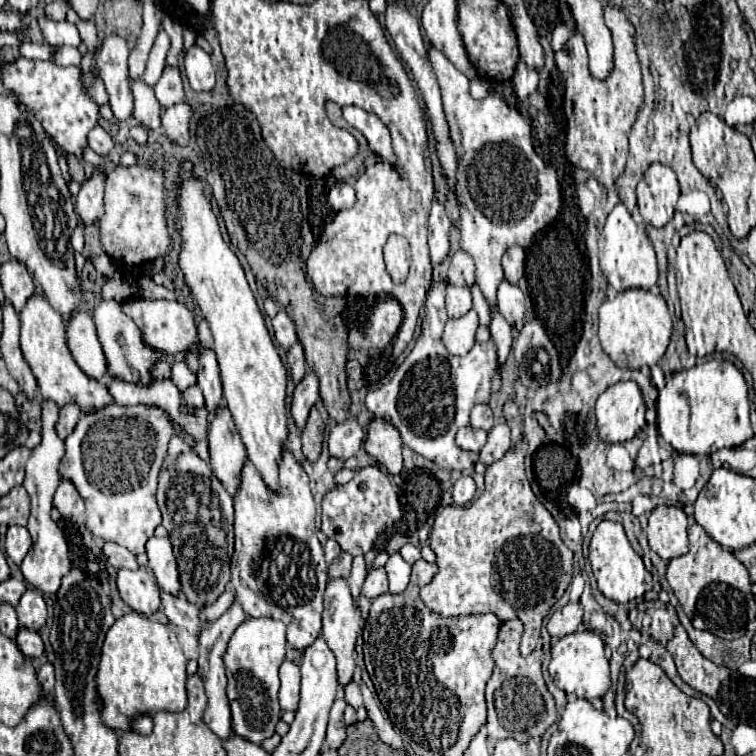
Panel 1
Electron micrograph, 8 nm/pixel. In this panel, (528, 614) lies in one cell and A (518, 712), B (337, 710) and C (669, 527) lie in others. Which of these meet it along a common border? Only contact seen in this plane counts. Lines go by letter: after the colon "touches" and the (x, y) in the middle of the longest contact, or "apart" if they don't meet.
A: touches (521, 634)
B: apart
C: apart

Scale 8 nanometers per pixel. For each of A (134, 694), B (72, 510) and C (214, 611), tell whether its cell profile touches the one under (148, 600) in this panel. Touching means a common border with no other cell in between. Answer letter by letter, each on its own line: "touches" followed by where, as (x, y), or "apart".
A: touches (142, 613)
B: apart
C: apart

